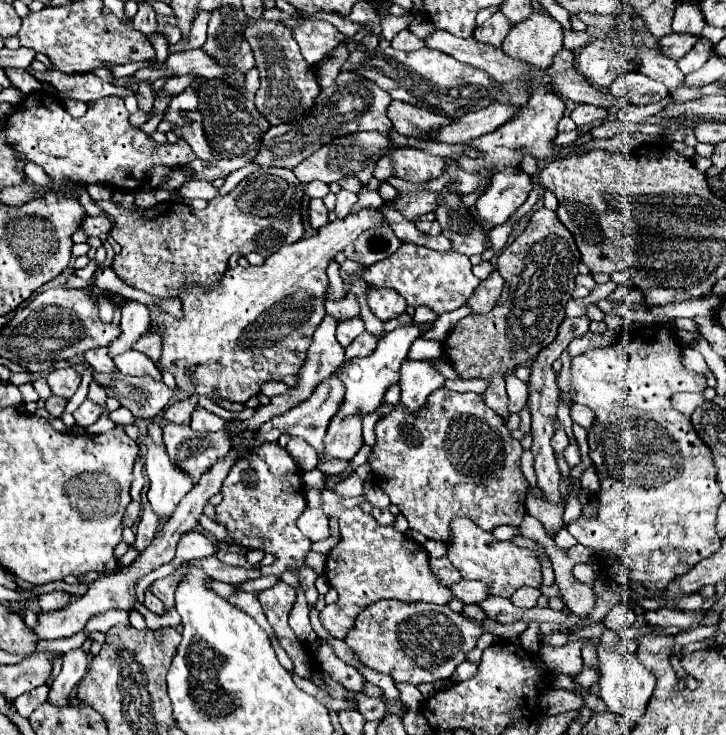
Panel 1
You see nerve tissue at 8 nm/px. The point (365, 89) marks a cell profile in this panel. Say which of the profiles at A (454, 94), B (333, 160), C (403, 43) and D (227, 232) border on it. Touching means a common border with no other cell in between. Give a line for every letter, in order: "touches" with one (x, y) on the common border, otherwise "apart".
A: touches (369, 81)
B: touches (338, 137)
C: apart
D: touches (277, 167)

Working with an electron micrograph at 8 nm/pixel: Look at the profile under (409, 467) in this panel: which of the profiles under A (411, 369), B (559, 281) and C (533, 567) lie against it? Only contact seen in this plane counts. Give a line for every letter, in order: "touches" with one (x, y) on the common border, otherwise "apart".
A: touches (408, 413)
B: touches (491, 408)
C: touches (465, 517)

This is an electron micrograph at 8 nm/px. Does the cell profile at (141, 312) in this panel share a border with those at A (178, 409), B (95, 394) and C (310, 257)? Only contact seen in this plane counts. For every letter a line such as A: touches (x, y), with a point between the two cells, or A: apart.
A: apart
B: apart
C: touches (150, 315)

